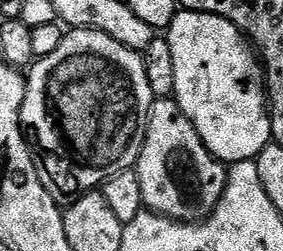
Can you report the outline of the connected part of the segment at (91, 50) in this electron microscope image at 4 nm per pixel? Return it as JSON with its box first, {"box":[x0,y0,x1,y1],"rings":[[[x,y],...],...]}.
{"box":[21,30,155,197],"rings":[[[68,30],[61,45],[57,45],[49,57],[32,62],[21,109],[21,126],[31,145],[41,185],[56,197],[78,197],[92,189],[102,188],[113,173],[132,170],[139,161],[149,109],[155,98],[153,89],[149,89],[149,77],[145,77],[140,52],[113,41],[113,37],[100,31]]]}

